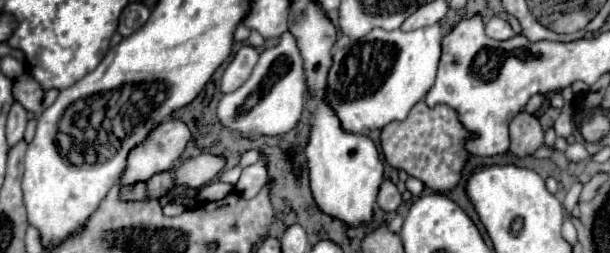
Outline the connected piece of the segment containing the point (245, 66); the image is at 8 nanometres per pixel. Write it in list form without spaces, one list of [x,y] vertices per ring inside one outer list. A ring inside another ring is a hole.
[[[242,46],[236,52],[236,56],[232,58],[232,62],[226,66],[226,72],[222,74],[222,80],[220,80],[222,94],[238,90],[248,80],[248,76],[252,74],[256,60],[258,60],[258,50],[252,46]]]

